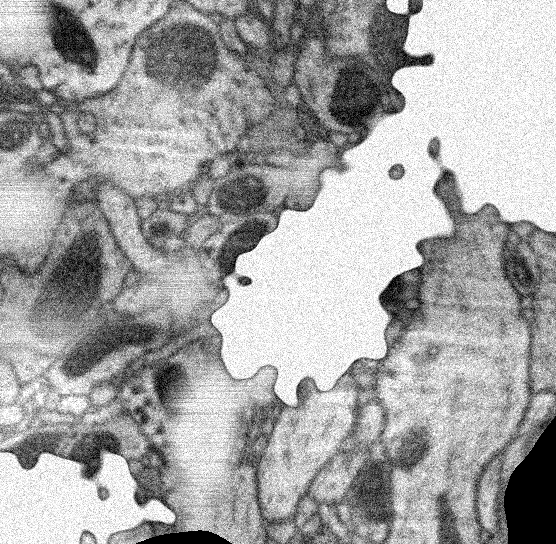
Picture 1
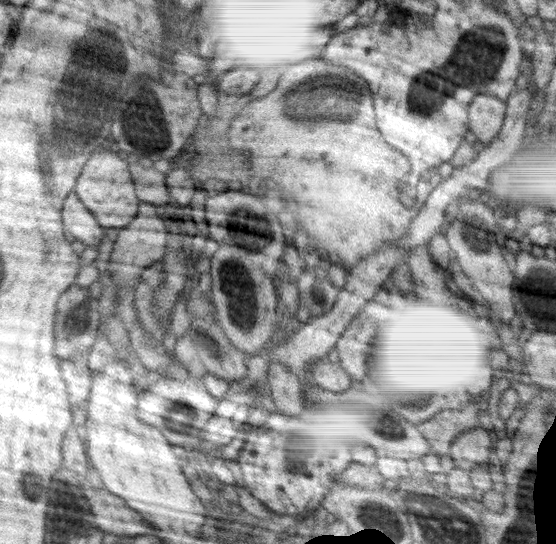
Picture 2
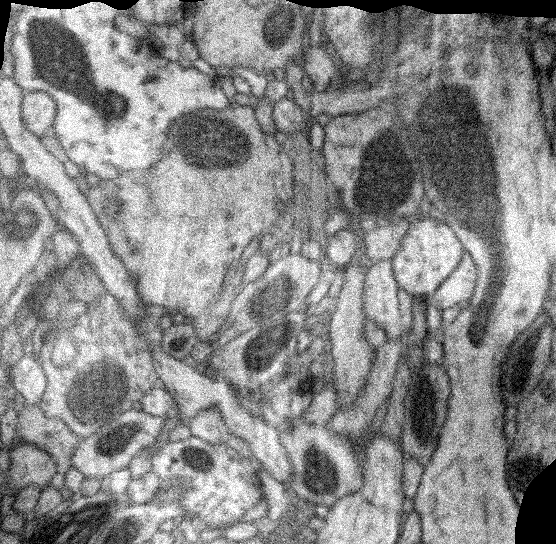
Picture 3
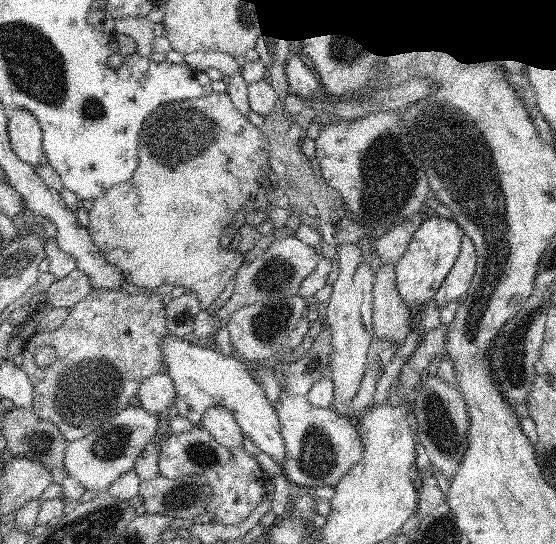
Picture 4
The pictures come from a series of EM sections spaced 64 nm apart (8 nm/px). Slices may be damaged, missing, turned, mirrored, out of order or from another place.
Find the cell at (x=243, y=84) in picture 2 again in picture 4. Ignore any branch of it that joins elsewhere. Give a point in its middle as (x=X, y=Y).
(x=260, y=95)

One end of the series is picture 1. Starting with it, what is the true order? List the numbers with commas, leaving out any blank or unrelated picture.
1, 2, 3, 4

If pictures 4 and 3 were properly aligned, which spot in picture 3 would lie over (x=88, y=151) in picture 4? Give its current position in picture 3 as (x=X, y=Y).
(x=101, y=133)

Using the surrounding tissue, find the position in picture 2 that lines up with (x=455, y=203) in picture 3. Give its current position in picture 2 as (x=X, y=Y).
(x=83, y=135)

